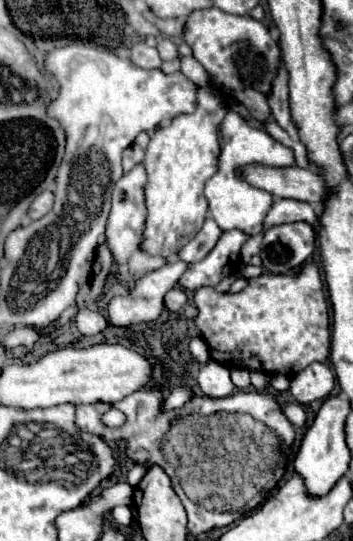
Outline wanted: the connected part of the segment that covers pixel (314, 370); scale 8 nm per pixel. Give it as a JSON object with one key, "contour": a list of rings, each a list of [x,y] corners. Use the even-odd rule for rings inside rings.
{"contour":[[[314,362],[290,380],[290,392],[300,404],[310,404],[314,400],[328,398],[334,384],[336,380],[330,366]]]}

